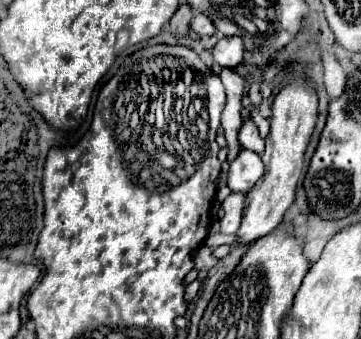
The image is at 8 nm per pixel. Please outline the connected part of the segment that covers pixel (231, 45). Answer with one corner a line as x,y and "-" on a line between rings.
225,36
213,48
215,64
227,68
237,68
243,62
243,54
245,54
245,46
243,46
243,38
239,36

